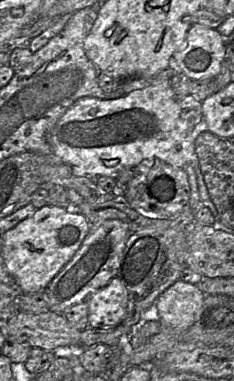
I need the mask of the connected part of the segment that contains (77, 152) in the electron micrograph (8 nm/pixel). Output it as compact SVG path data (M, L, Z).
M169 82L150 84L113 100L83 97L57 121L47 134L47 141L53 153L71 166L75 176L117 178L124 168L153 161L184 169L198 157L194 126L181 117L179 102Z

